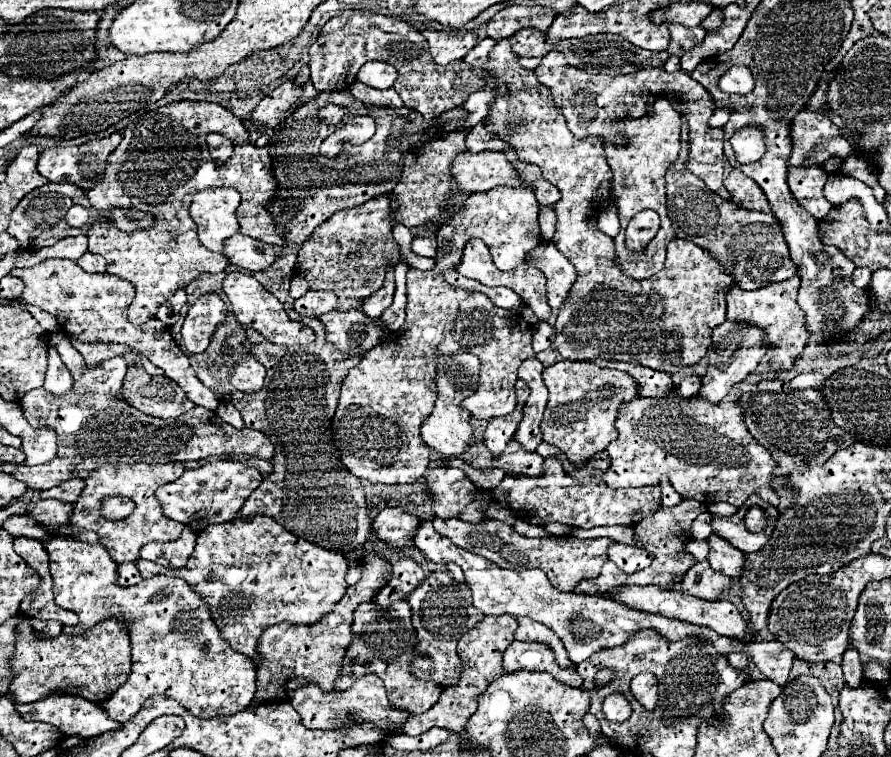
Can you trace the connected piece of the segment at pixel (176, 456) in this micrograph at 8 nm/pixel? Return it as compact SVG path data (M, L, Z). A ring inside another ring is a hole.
M53 336L51 342L55 344L63 364L69 368L73 376L73 386L69 392L59 396L47 392L45 388L35 388L21 398L21 410L27 422L33 428L51 428L57 434L57 456L51 462L31 468L15 468L13 476L25 482L27 488L49 490L71 478L85 480L91 474L91 470L99 464L167 464L235 454L249 454L263 460L273 458L273 446L265 436L261 436L261 432L251 428L235 430L207 408L195 406L173 420L151 418L139 412L125 400L115 398L121 392L123 376L127 372L127 364L121 356L109 358L89 368L83 356L69 344L67 338Z

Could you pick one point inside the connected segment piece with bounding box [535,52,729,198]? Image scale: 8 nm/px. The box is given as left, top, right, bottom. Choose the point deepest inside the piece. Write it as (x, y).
(596, 106)

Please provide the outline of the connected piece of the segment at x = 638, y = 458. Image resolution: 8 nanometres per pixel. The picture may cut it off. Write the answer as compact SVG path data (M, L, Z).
M671 390L661 398L635 398L619 406L617 432L617 446L607 446L607 452L611 456L611 468L607 472L605 484L609 488L617 490L647 484L657 486L661 480L669 480L683 498L697 500L705 506L723 500L741 508L751 494L757 494L767 504L779 504L779 496L771 488L777 464L773 464L769 452L765 452L765 448L761 448L753 440L753 436L749 436L749 430L741 420L741 404L737 402L709 404L705 400L699 400L697 396L683 398L677 390Z

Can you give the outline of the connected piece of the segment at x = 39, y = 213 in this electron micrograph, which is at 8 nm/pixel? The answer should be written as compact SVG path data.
M49 182L49 186L35 188L17 204L17 208L11 214L11 222L9 222L7 232L19 242L19 248L43 248L43 246L49 246L49 240L57 242L67 236L77 236L79 232L85 234L87 228L71 228L65 220L65 214L73 204L81 204L85 208L91 206L87 200L87 194L81 188L77 188L73 184Z

